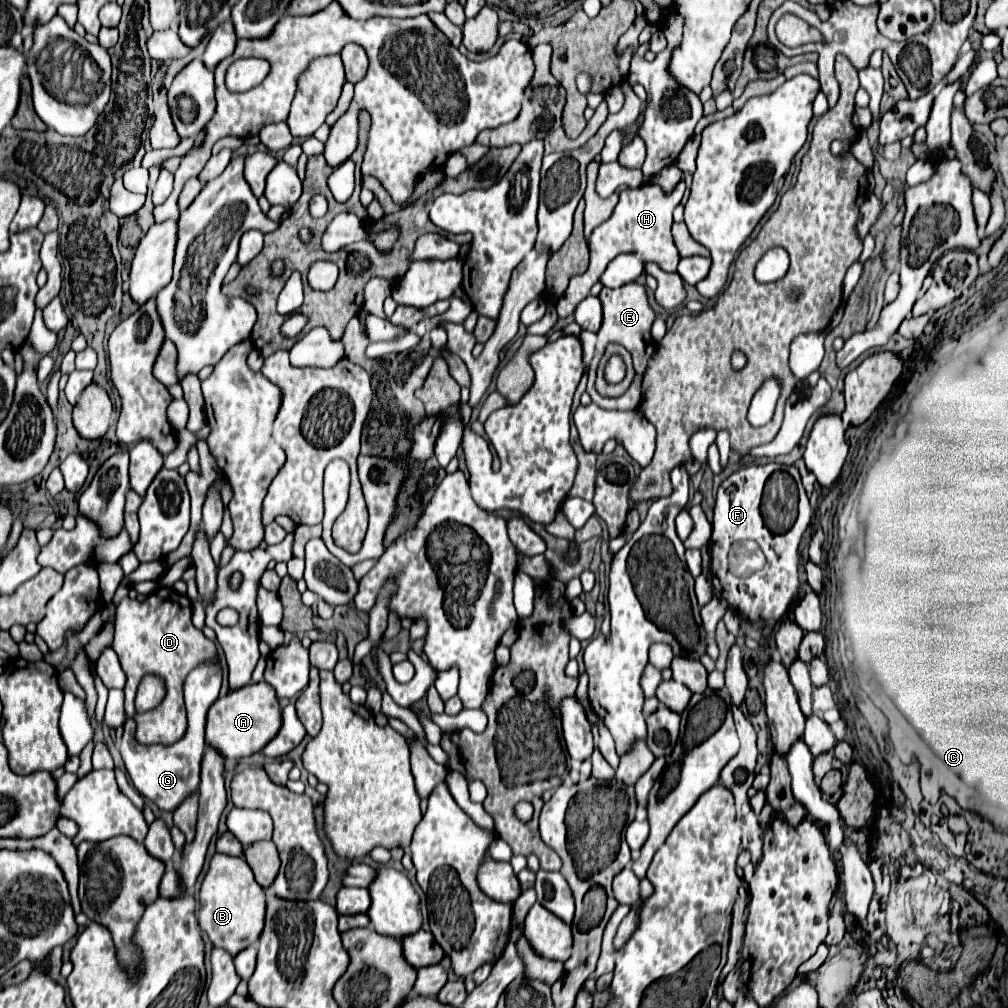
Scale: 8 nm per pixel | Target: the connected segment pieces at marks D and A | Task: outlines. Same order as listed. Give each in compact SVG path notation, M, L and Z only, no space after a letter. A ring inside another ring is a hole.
M159 586L143 600L123 598L115 612L115 638L113 650L127 674L125 684L125 712L137 720L135 740L139 744L175 744L183 738L187 728L183 684L193 668L217 658L215 642L207 640L201 630L191 622L191 600L177 594L173 588ZM157 674L165 682L165 698L153 710L135 714L135 694L143 676Z
M267 682L247 684L223 698L217 698L209 708L207 718L207 744L221 750L225 758L245 758L259 752L267 742L271 742L283 724L279 698L275 688Z

